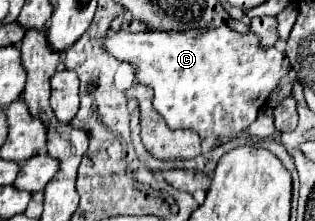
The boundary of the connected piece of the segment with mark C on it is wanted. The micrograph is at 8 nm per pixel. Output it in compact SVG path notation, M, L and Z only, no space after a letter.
M226 26L214 28L214 30L190 30L190 32L136 32L136 34L124 32L124 30L114 32L112 28L108 28L106 38L104 38L104 42L102 42L102 48L104 48L104 52L108 52L110 56L114 56L116 60L128 62L128 64L132 64L132 66L136 68L136 78L138 78L138 82L142 82L142 84L146 84L146 86L150 86L150 88L154 90L154 108L162 114L162 118L166 120L166 124L168 124L170 128L174 128L174 130L178 130L178 128L190 128L190 130L198 132L202 140L208 138L208 136L212 136L212 138L230 138L230 136L240 134L244 128L248 128L248 126L256 120L256 114L258 114L258 110L262 108L262 104L266 102L268 94L278 86L280 78L286 76L286 72L288 72L288 70L282 66L282 60L284 60L284 54L282 54L282 52L278 52L276 48L262 48L262 46L258 46L258 38L256 38L252 32L248 32L246 36L242 36L242 34L238 34L238 32L234 32L234 30L226 28Z

